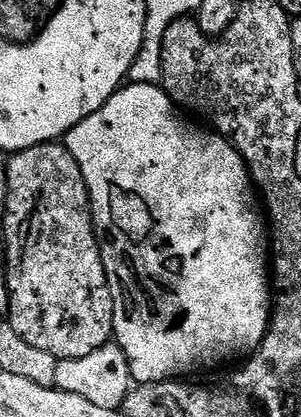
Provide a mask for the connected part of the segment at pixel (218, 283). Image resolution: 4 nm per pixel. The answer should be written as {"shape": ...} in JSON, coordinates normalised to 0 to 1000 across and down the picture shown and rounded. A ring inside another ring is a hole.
{"shape":[[[429,197],[422,204],[402,206],[395,218],[352,242],[352,252],[339,252],[339,261],[326,261],[312,271],[299,271],[299,281],[286,281],[259,300],[246,300],[226,312],[223,324],[209,326],[206,341],[226,355],[226,365],[246,376],[246,386],[259,386],[259,405],[272,405],[272,424],[286,434],[286,453],[292,456],[292,477],[306,484],[306,542],[319,549],[319,568],[332,576],[332,614],[339,616],[339,635],[352,645],[352,664],[365,683],[365,703],[379,722],[379,779],[372,782],[372,801],[385,830],[405,837],[405,847],[425,861],[425,880],[439,890],[439,906],[455,921],[472,918],[551,918],[585,914],[601,906],[608,890],[638,890],[648,880],[718,880],[728,871],[744,871],[754,861],[797,861],[834,854],[841,842],[864,832],[877,801],[890,794],[897,772],[897,748],[910,734],[910,707],[897,695],[897,583],[884,571],[884,525],[870,513],[867,489],[857,484],[854,470],[844,465],[844,441],[837,422],[824,417],[824,398],[811,391],[807,376],[784,362],[784,350],[748,333],[741,324],[714,312],[688,309],[674,314],[661,305],[661,293],[635,295],[608,273],[591,271],[591,259],[571,245],[571,235],[545,221],[542,206],[515,199],[445,199]]]}

